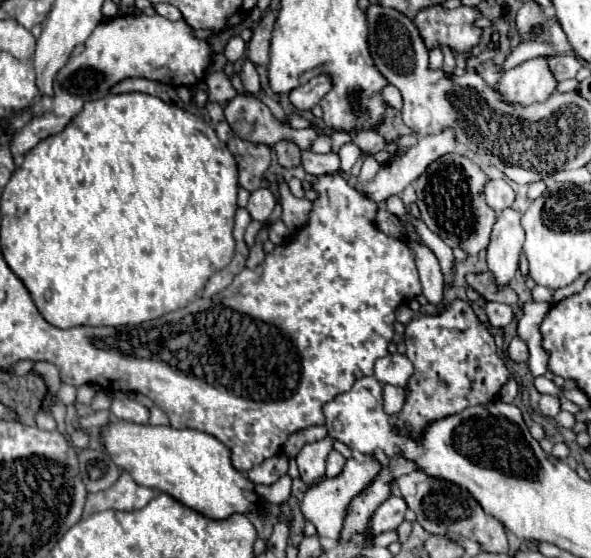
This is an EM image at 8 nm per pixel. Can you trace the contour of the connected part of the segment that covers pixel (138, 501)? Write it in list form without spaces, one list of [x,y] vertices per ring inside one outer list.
[[[122,472],[114,486],[86,496],[84,518],[94,512],[102,512],[102,510],[110,510],[110,508],[112,510],[144,508],[152,498],[154,498],[154,490],[136,484],[128,472]]]

